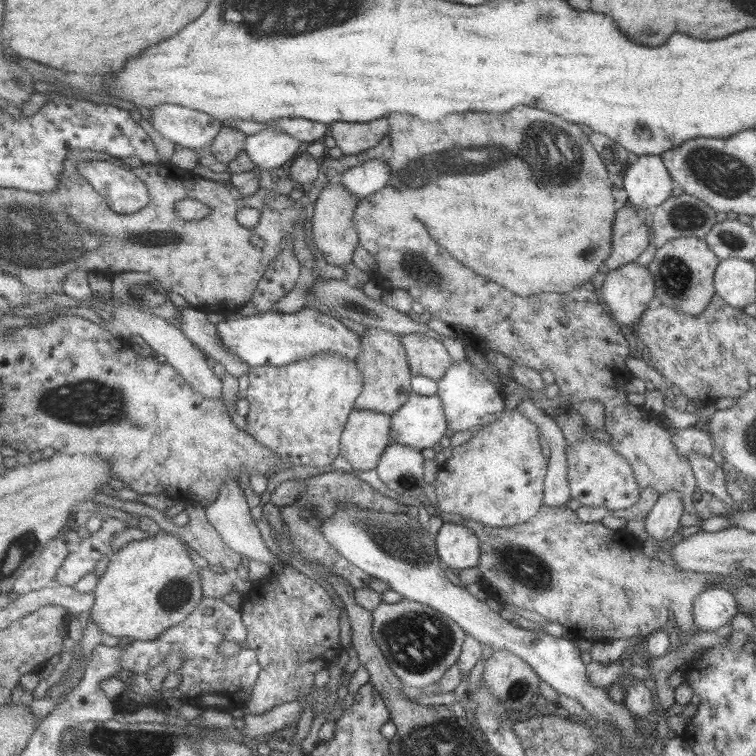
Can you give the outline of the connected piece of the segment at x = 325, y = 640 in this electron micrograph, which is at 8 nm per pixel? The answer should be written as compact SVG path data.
M283 565L280 572L267 574L253 582L253 590L242 596L240 610L248 627L248 646L257 651L261 672L253 696L243 708L245 715L260 715L268 710L297 701L315 687L319 670L328 669L344 651L341 635L345 632L344 613L333 596L311 576L295 566Z

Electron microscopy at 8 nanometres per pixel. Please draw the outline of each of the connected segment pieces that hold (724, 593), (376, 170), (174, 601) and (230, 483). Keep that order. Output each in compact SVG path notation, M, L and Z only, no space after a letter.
M705 590L695 597L692 606L692 630L715 630L729 624L737 613L736 602L728 590Z
M385 156L367 160L361 166L346 170L342 173L341 183L361 200L389 186L391 178L393 169L388 162L388 156Z
M158 532L141 540L133 540L121 547L109 558L107 570L99 578L93 590L96 603L91 610L93 619L106 632L109 641L127 636L131 641L155 641L172 626L180 625L204 599L202 569L191 560L187 545L173 534Z
M237 479L228 480L224 484L217 500L207 507L208 519L213 523L213 526L220 531L224 541L237 552L240 552L242 556L248 560L254 559L266 563L270 568L272 568L273 565L273 555L276 555L278 558L283 558L282 555L273 554L273 552L267 548L267 544L265 544L265 540L263 540L263 536L261 536L257 524L255 524L255 519L251 516L252 506L249 504L246 491L241 488L241 484L239 484Z

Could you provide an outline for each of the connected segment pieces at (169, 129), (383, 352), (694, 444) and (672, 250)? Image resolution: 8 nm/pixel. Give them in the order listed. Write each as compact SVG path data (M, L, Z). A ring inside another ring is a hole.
M182 105L153 109L151 122L164 137L178 145L206 153L224 124L209 113Z
M366 328L361 334L363 354L357 359L365 378L364 391L357 399L356 409L374 410L392 415L404 404L407 396L411 396L412 388L409 388L409 378L412 372L407 368L408 360L405 360L404 346L399 336L387 330L379 328Z
M701 426L685 427L685 430L675 429L671 434L671 445L675 447L679 457L689 457L693 453L707 458L713 451L713 445L707 433Z
M679 237L666 240L656 246L650 263L646 264L654 280L654 296L659 304L667 306L673 312L683 312L687 316L697 316L708 306L713 298L713 275L718 265L718 258L711 252L707 243L697 237Z

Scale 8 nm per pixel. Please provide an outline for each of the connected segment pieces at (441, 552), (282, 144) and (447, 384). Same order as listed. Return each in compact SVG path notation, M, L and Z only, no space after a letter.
M442 522L435 535L434 545L443 566L473 568L478 563L480 548L478 538L466 526Z
M275 127L247 137L246 151L260 170L288 167L301 152L302 140Z
M465 357L460 363L454 363L447 373L437 381L436 395L444 403L444 415L448 419L451 432L463 432L475 426L488 425L493 422L505 409L504 401L499 397L499 392L487 381L469 360Z

